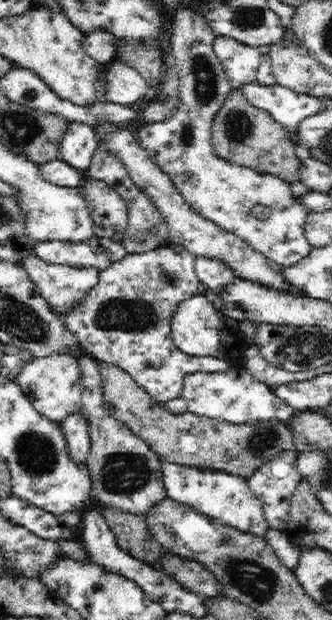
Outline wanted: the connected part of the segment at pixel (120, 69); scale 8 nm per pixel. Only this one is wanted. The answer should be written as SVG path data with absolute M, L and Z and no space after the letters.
M112 60L105 65L105 77L106 98L114 104L138 102L150 88L136 69L120 60Z

